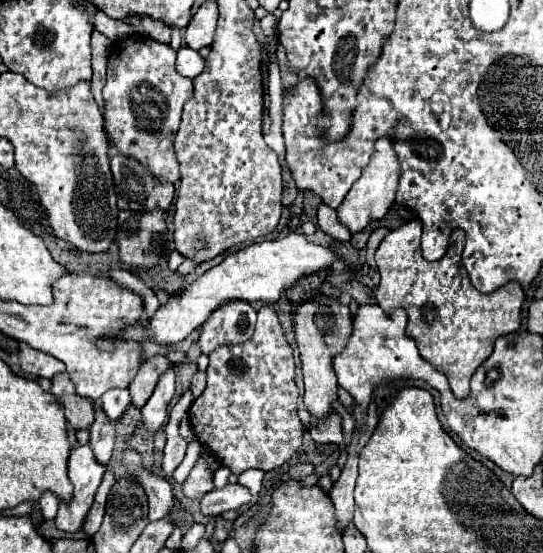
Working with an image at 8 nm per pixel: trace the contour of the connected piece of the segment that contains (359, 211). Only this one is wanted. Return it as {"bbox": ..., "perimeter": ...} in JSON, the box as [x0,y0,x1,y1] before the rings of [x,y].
{"bbox":[337,137,399,233],"perimeter":[[[381,137],[375,145],[375,155],[371,157],[369,165],[363,169],[363,175],[359,177],[359,181],[349,189],[349,193],[345,195],[343,203],[337,209],[337,217],[339,221],[351,231],[351,233],[359,233],[361,229],[365,229],[371,221],[381,219],[391,203],[395,201],[395,191],[397,191],[397,179],[399,179],[399,165],[397,165],[397,157],[391,149],[389,137]]]}

